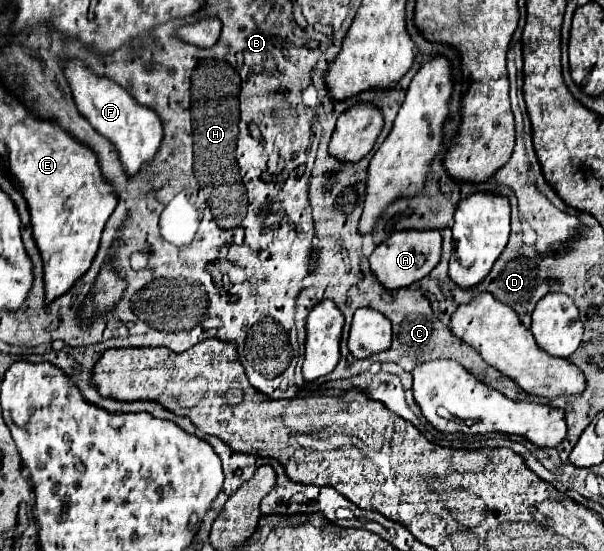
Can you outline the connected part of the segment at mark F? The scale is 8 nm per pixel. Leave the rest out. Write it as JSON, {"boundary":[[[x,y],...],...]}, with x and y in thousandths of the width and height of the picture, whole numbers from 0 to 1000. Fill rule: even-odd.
{"boundary":[[[119,111],[109,118],[109,140],[119,158],[119,172],[123,172],[129,201],[149,220],[149,227],[166,245],[172,245],[192,267],[209,318],[222,321],[238,307],[238,299],[252,296],[252,289],[258,285],[258,278],[265,270],[268,249],[272,249],[268,220],[265,220],[262,205],[225,187],[189,147],[182,147],[175,140],[152,136],[132,111]]]}

